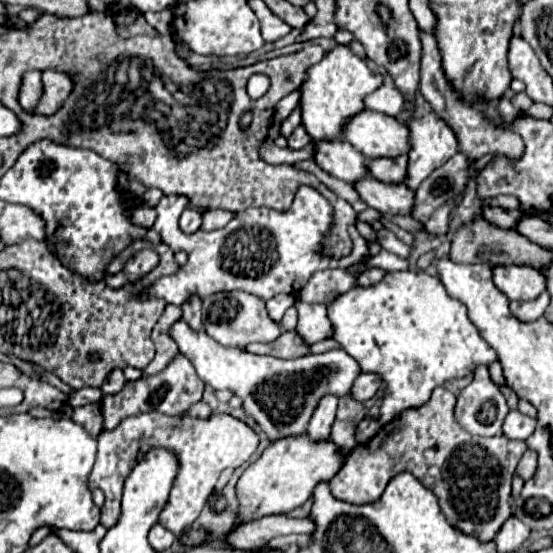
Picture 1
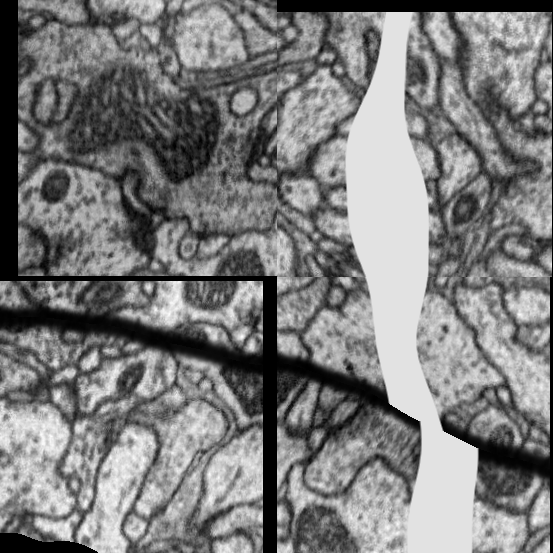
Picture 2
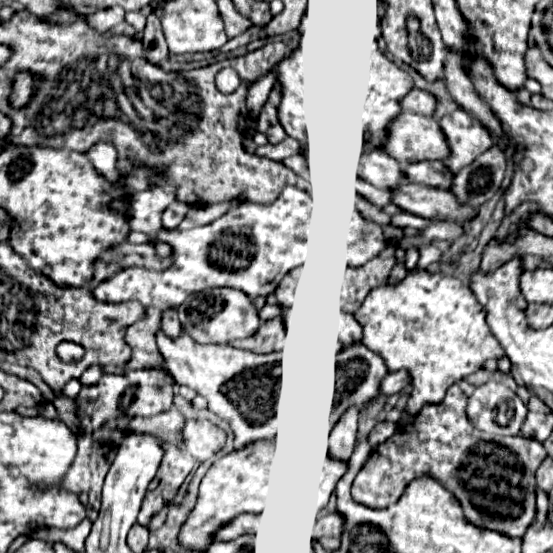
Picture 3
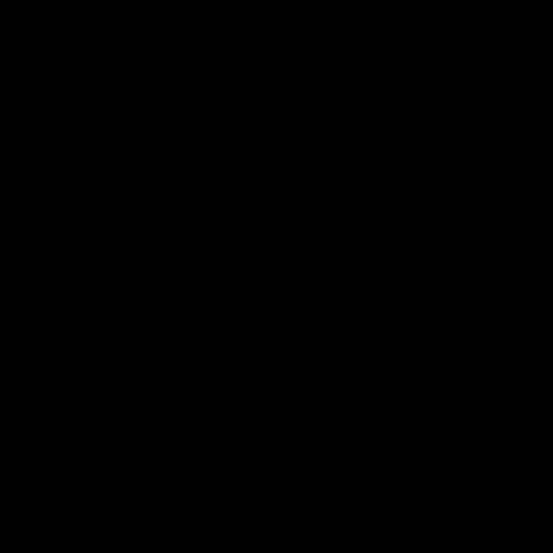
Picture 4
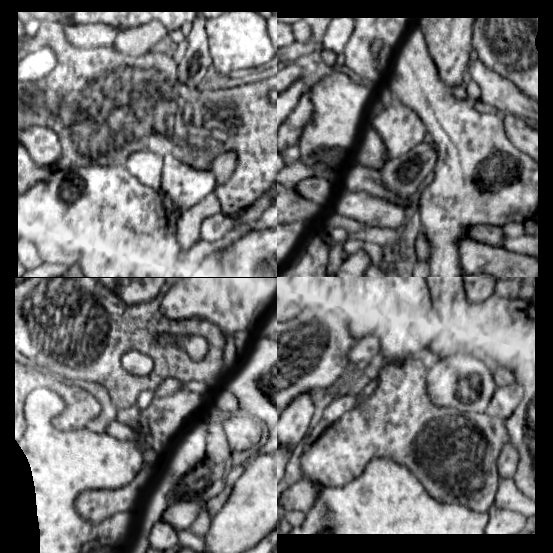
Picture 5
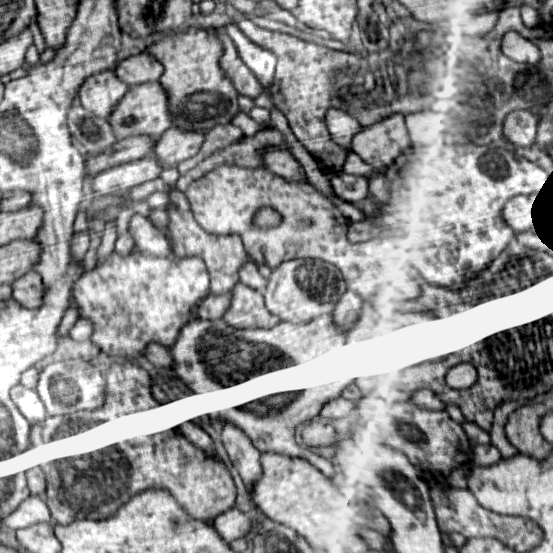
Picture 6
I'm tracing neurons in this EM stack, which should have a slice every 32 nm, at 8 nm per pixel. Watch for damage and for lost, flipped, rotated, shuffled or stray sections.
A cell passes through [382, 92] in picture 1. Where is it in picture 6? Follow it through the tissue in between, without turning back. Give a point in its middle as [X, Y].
[139, 69]

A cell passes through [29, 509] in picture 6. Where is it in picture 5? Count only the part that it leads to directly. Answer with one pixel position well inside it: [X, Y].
[507, 498]

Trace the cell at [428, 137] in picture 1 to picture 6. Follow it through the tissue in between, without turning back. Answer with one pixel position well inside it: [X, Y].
[101, 90]

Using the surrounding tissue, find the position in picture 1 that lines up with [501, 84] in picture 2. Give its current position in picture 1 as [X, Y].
[477, 63]

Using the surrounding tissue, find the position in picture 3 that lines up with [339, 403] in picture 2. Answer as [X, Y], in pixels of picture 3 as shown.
[377, 424]

